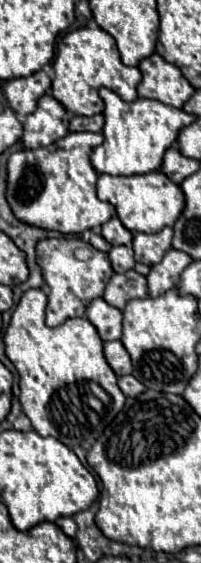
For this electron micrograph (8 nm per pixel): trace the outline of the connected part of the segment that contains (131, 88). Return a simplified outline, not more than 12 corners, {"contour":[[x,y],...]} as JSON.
{"contour":[[103,29],[59,43],[53,97],[75,115],[103,113],[99,89],[137,99],[141,71]]}

